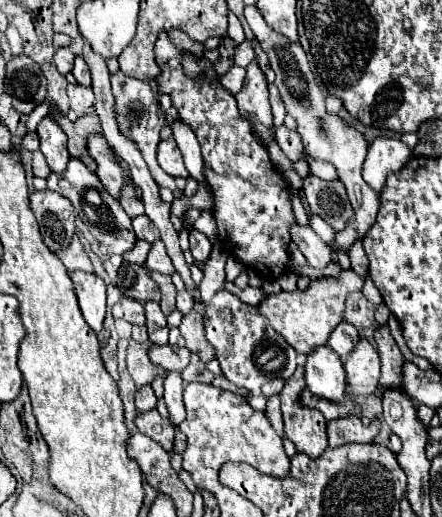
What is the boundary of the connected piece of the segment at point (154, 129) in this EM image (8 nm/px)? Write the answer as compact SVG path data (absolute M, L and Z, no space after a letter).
M121 71L113 73L111 75L111 91L113 91L113 97L115 97L115 111L117 111L117 125L121 127L121 133L127 137L127 139L133 139L133 143L139 147L155 183L159 183L159 187L167 187L173 191L173 195L179 199L183 197L183 191L177 189L173 177L169 177L157 163L157 143L161 141L159 139L159 131L161 127L165 125L165 113L161 111L159 107L159 101L155 99L153 91L151 91L151 85L147 81L139 81L139 79L131 79L127 75L123 75Z

